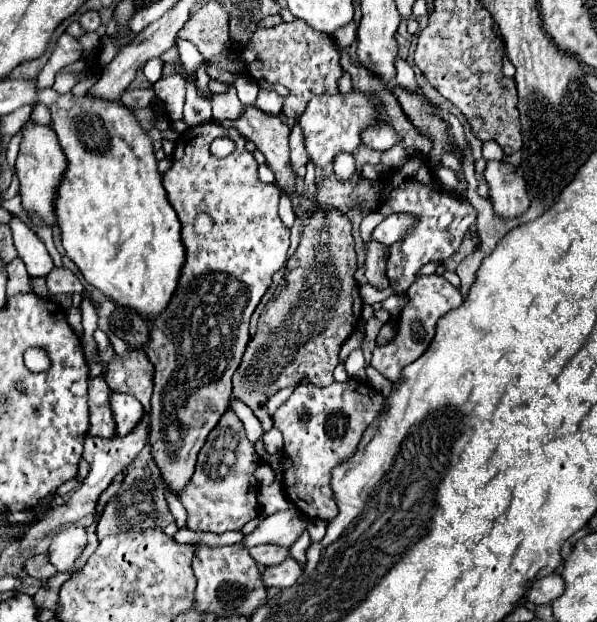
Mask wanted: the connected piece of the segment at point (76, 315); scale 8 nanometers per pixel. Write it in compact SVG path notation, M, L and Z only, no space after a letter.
M75 307L67 309L67 321L69 321L69 325L73 325L73 331L75 331L79 337L83 337L83 327L81 327L81 311L79 311L79 309L75 309Z

